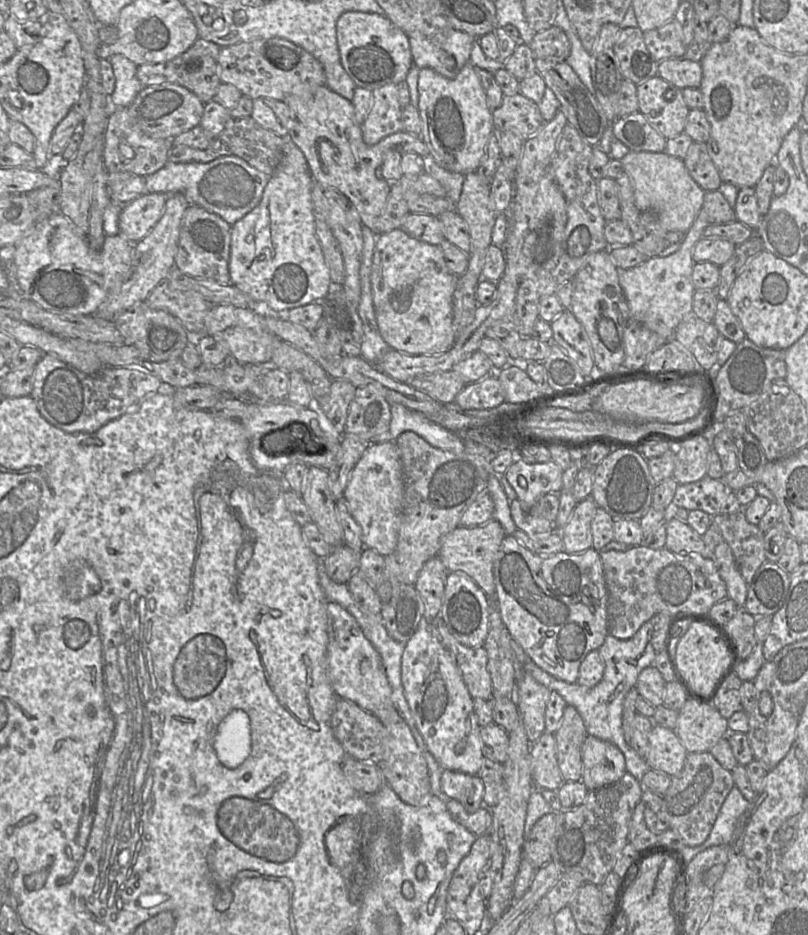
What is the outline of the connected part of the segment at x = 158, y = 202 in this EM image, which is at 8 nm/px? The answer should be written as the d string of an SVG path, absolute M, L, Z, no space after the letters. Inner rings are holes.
M147 192L123 205L119 214L120 234L132 243L144 238L161 219L167 195Z

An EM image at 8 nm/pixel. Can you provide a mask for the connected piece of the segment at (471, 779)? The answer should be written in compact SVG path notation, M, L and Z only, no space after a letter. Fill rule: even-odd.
M444 769L441 786L445 800L457 800L469 813L483 806L484 786L478 775Z

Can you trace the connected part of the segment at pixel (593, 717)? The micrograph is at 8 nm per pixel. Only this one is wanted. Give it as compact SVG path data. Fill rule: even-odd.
M644 623L636 634L629 639L617 639L608 634L604 643L598 648L605 669L601 681L593 687L586 687L578 682L568 683L547 673L532 660L525 664L525 670L532 677L551 691L557 692L563 697L567 705L576 708L583 719L587 735L608 741L619 748L624 754L626 772L637 780L641 780L649 769L644 758L640 757L624 739L622 729L623 701L628 691L635 687L639 673L646 667L653 665L655 650L652 645L653 624Z

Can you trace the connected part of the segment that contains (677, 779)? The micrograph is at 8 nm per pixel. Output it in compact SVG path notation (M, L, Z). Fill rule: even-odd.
M709 751L688 753L682 771L671 776L671 783L663 794L669 828L681 836L686 846L701 845L708 838L734 785L731 771L725 769Z

